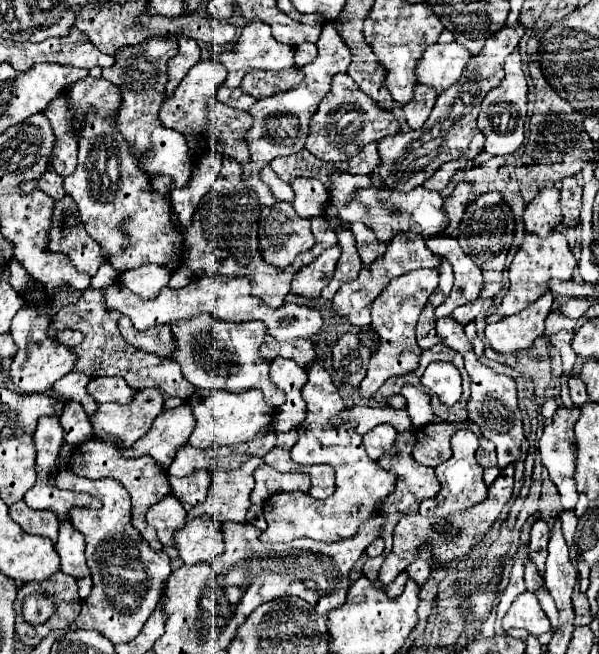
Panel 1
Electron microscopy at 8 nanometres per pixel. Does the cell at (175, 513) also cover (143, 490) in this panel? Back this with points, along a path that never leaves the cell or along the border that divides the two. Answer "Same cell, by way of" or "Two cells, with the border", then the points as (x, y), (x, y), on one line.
Two cells, with the border (156, 533), (147, 523), (147, 509), (153, 503), (156, 503), (156, 500), (161, 500), (162, 496), (171, 492)

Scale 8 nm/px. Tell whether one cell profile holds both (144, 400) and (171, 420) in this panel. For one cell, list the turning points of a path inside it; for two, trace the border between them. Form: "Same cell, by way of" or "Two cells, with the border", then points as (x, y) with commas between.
Two cells, with the border (110, 441), (118, 441), (123, 444), (123, 447), (131, 447), (135, 441), (141, 439), (149, 431), (153, 421), (163, 411)

